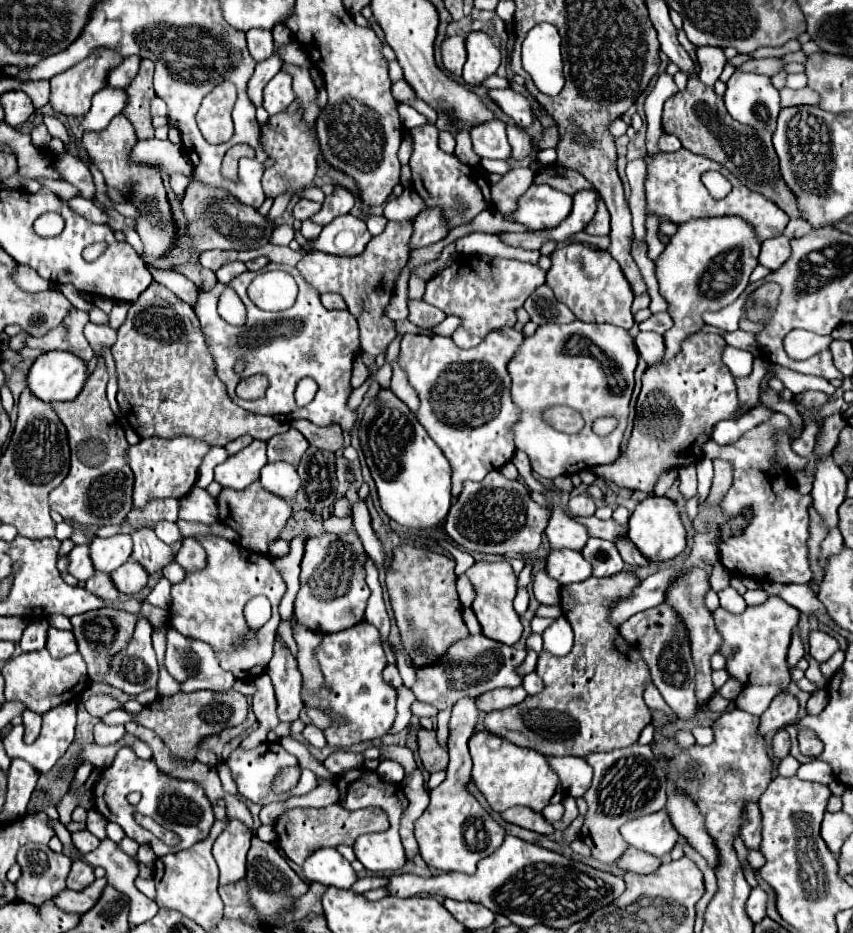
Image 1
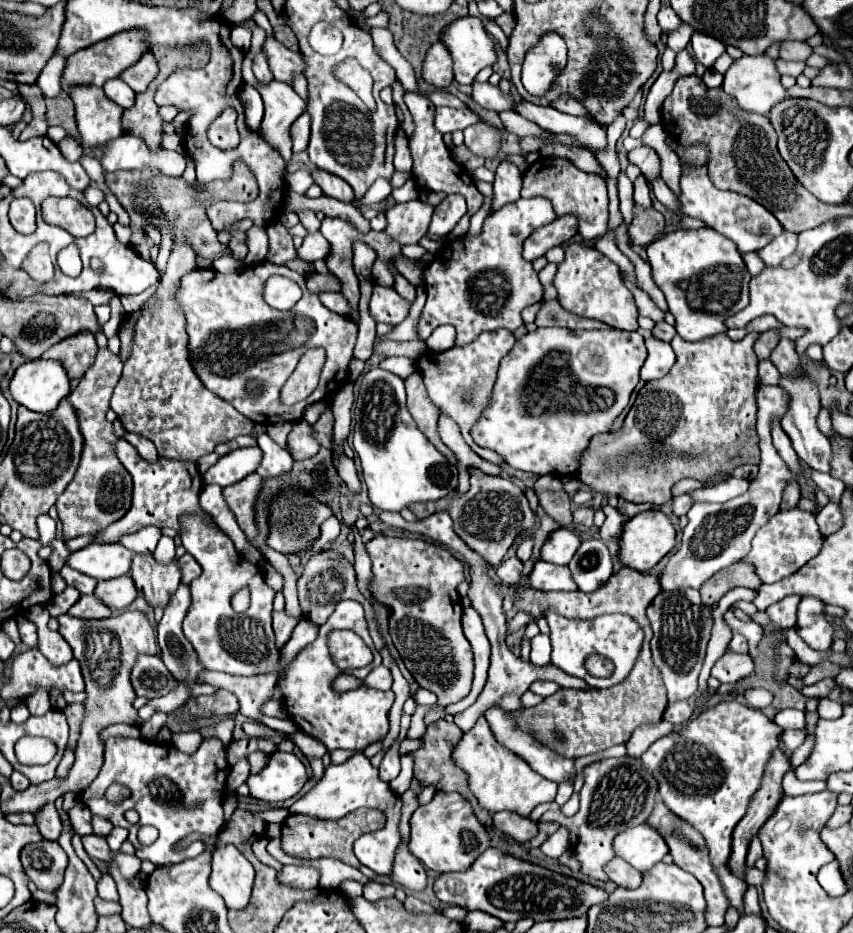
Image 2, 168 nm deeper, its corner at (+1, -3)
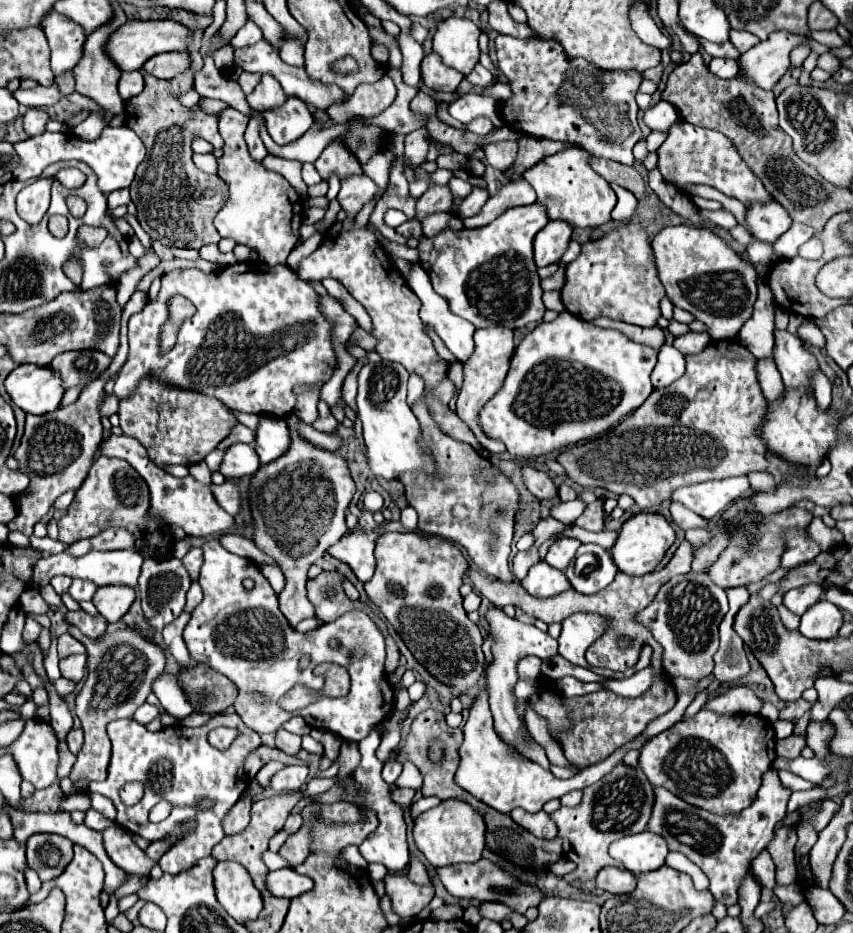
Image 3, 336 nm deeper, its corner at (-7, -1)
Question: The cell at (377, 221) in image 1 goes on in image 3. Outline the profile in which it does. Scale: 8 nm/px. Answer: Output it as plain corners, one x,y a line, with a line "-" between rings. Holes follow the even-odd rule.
387,210
387,212
385,212
385,224
391,226
391,228
397,228
397,226
403,224
405,220
407,220
407,216
405,216
403,212
399,212
399,210

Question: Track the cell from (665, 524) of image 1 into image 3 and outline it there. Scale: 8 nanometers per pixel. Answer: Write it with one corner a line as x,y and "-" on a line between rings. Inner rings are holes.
639,512
623,522
619,530
619,538
609,552
613,554
613,562
617,564
621,572
631,574
631,576
643,576
655,570
655,566
663,560
665,552
671,548
673,542
675,542
675,530
673,530
673,524
665,516
657,512
655,514

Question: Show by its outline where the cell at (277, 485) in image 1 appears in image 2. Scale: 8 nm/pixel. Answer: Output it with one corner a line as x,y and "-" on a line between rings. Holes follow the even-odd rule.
261,434
257,438
257,444
263,452
263,460
259,468
255,470
257,474
261,474
263,478
271,478
271,476
281,476
291,470
293,456
289,454
287,448
281,448
275,440
271,440
269,434

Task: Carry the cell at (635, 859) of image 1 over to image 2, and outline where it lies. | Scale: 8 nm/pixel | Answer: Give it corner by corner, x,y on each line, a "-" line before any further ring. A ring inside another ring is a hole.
613,858
607,866
605,866
605,874
609,876
611,882
615,882
617,886
625,886
625,888
637,888
641,884
641,872
633,870
633,866
625,864
621,858

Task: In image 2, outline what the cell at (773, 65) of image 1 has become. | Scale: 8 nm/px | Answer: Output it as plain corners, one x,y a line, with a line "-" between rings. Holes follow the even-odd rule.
777,60
777,70
781,74
787,74
787,76
793,76
797,78
805,68
805,62
785,62
785,60

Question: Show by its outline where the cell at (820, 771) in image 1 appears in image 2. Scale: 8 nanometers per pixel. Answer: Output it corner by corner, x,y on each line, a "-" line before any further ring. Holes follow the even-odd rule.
787,772
783,778
783,792
789,796
801,796
807,792
821,792
825,788
827,788
825,782
799,782
797,778
793,778
793,772

